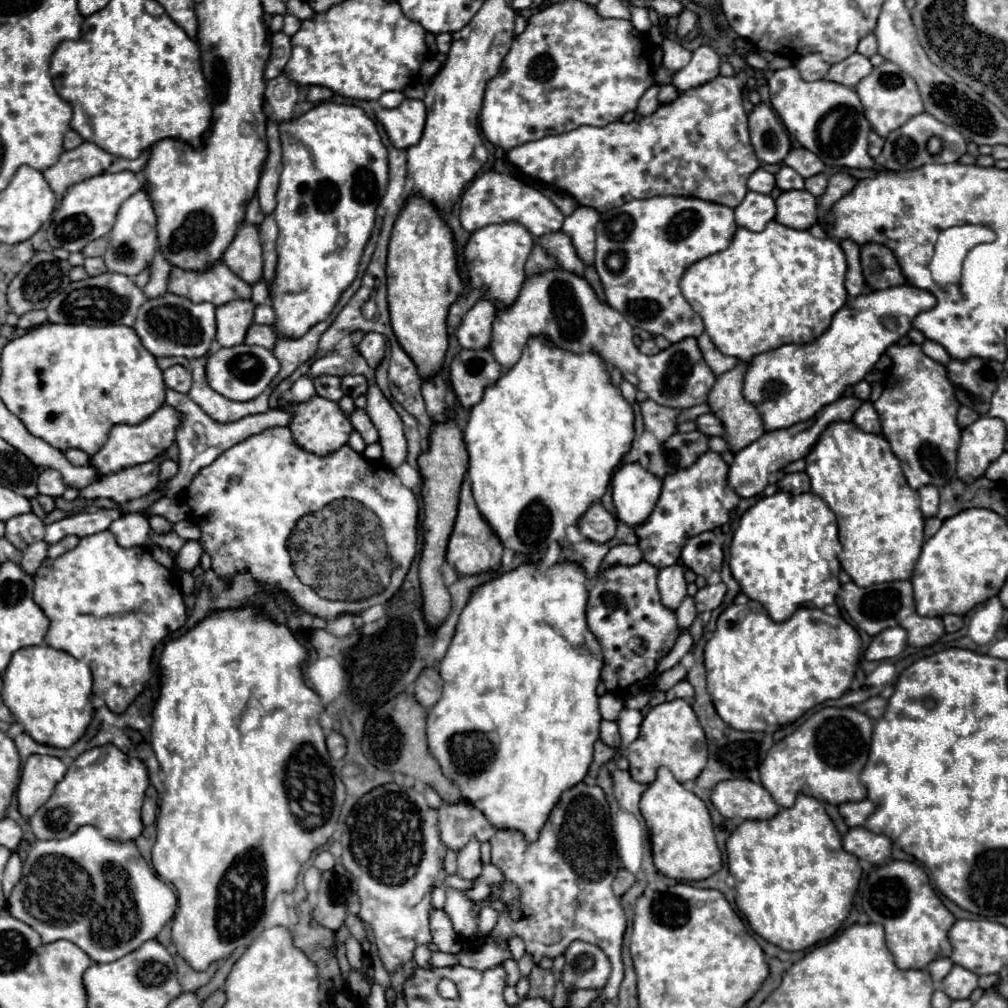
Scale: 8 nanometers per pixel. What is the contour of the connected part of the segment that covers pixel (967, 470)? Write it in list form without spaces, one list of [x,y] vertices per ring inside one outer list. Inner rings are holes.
[[[981,416],[961,434],[957,450],[957,476],[971,484],[985,474],[985,468],[1005,452],[1007,430],[1003,420]]]

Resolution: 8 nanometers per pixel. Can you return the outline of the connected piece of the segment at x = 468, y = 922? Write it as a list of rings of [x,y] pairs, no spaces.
[[[447,888],[447,902],[445,902],[445,914],[451,918],[453,928],[459,936],[469,938],[477,930],[477,914],[473,914],[473,902],[465,898],[465,892]]]

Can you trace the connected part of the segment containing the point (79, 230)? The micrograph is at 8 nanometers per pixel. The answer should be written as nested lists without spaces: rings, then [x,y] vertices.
[[[105,172],[71,186],[61,202],[61,208],[55,212],[51,226],[47,226],[47,242],[51,244],[51,248],[81,252],[89,242],[105,236],[111,230],[119,206],[141,188],[143,184],[133,172],[117,172],[117,174]]]

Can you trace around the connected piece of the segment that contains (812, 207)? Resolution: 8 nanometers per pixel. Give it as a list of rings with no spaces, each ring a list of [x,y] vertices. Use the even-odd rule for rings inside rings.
[[[789,190],[783,192],[777,200],[777,216],[775,220],[783,226],[795,230],[809,230],[817,224],[817,198],[807,190]]]

